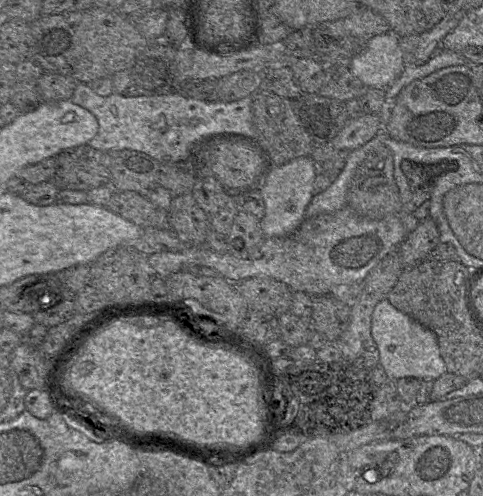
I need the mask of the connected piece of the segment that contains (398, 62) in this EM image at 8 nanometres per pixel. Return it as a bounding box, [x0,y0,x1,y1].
[349,31,405,88]

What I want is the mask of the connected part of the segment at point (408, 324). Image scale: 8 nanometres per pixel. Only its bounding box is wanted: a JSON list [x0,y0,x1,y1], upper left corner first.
[371,298,446,381]

